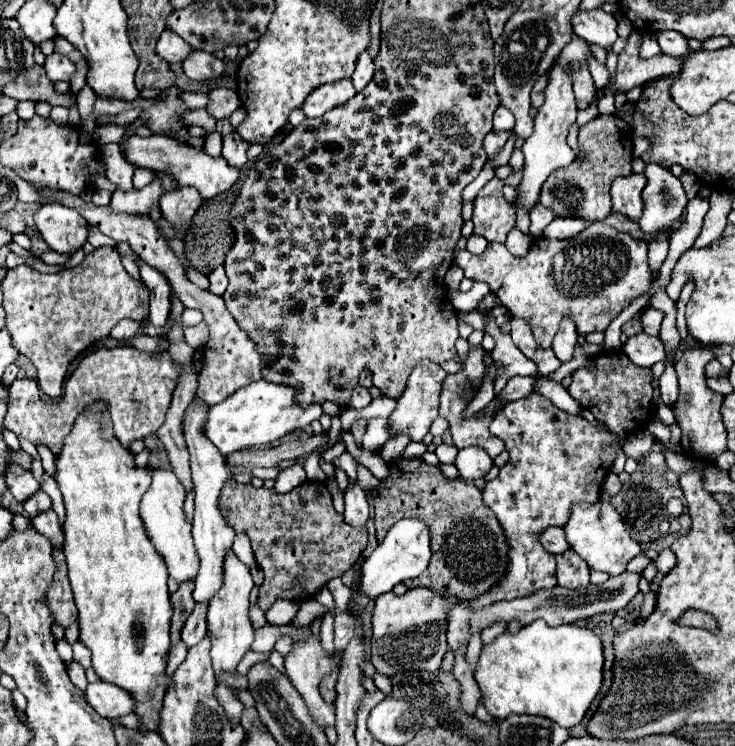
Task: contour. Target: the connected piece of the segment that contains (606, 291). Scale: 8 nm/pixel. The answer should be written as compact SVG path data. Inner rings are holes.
M590 224L584 232L568 240L536 238L530 252L524 258L512 256L504 244L490 242L482 256L474 256L468 250L458 250L454 264L464 270L466 278L482 280L490 284L490 290L500 298L514 318L524 318L532 326L532 334L540 348L550 348L558 324L566 312L572 314L578 332L604 332L608 324L626 308L632 300L644 296L652 286L652 274L648 268L648 244L634 240L628 234L620 234L604 224Z

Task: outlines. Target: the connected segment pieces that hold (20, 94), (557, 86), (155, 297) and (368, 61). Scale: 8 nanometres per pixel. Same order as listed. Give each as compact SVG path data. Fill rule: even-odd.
M34 66L26 72L22 72L16 80L12 80L10 84L4 86L4 96L10 96L14 100L34 100L34 102L48 102L52 106L62 104L62 106L70 106L72 98L68 94L58 94L52 88L52 82L48 80L46 72L42 66Z
M552 68L550 82L546 86L544 96L546 96L546 100L544 100L542 108L538 110L538 116L534 118L534 132L522 144L522 152L524 152L524 168L522 168L522 172L524 172L524 176L522 176L522 182L516 186L518 196L512 202L514 208L522 206L526 210L532 210L538 204L540 188L546 182L546 178L550 176L550 172L556 170L556 168L568 166L576 158L572 148L566 144L566 136L568 136L568 126L576 120L578 106L576 106L574 92L572 92L572 80L562 68Z
M144 264L140 268L140 276L142 282L148 286L150 290L150 322L158 328L166 326L168 322L168 314L170 314L170 294L172 288L168 284L168 280L164 278L164 274L160 274L158 270L154 270L152 266Z
M362 52L360 58L358 58L358 62L356 62L356 70L354 70L354 74L352 74L352 84L354 84L354 88L356 88L358 92L364 90L364 88L370 84L374 72L376 72L374 60L370 58L368 52Z

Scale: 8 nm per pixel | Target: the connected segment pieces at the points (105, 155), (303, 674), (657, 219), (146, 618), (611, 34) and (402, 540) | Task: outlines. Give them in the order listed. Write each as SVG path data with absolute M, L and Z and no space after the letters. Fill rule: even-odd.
M104 144L100 148L100 156L106 162L106 178L114 184L118 184L120 190L132 188L132 172L134 166L128 164L128 160L122 156L118 144Z
M310 634L308 638L304 640L294 640L292 644L292 650L284 656L284 668L286 668L286 676L288 680L292 682L292 686L298 690L298 694L304 698L306 706L308 706L308 712L314 720L316 726L320 728L328 728L328 726L334 726L334 716L336 716L336 706L334 704L328 704L324 698L320 698L320 682L324 676L330 676L338 664L334 660L334 654L332 652L326 652L322 648L322 642L320 642L320 636L316 634Z
M646 164L644 176L648 184L642 192L644 212L638 220L642 232L658 232L674 224L688 206L688 196L682 182L658 164Z
M92 404L92 408L86 408L78 418L76 424L72 426L72 432L64 438L62 450L56 456L56 482L58 488L62 492L64 498L64 506L66 506L66 518L64 518L64 532L66 532L66 542L64 542L64 556L68 562L68 578L70 578L70 586L74 592L74 602L78 608L78 618L80 618L80 642L86 644L92 652L92 666L96 670L96 674L100 676L100 680L116 684L128 692L134 694L136 698L136 714L142 720L142 730L158 730L158 712L162 706L162 698L168 690L168 686L172 684L172 680L164 674L166 670L166 652L170 646L170 616L172 616L172 606L170 606L170 596L168 596L168 568L164 564L164 558L152 548L152 542L148 540L146 528L144 528L144 520L140 516L140 500L144 496L144 492L148 490L150 482L152 482L152 472L154 468L144 466L138 468L134 462L136 454L130 452L128 448L124 448L116 436L112 436L112 424L108 424L108 404Z
M600 8L590 12L576 12L572 16L572 28L580 38L588 40L588 44L602 48L610 48L618 38L614 16L606 14Z
M404 518L388 530L384 542L378 544L378 548L366 558L362 566L360 590L374 600L380 594L390 592L398 582L420 576L428 568L428 562L430 562L428 526L420 518Z

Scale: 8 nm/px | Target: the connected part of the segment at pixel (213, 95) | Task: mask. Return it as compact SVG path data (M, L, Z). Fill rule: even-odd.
M216 88L210 92L210 102L206 106L208 114L216 120L222 118L230 118L230 114L240 106L240 98L234 90L226 90L226 88Z

